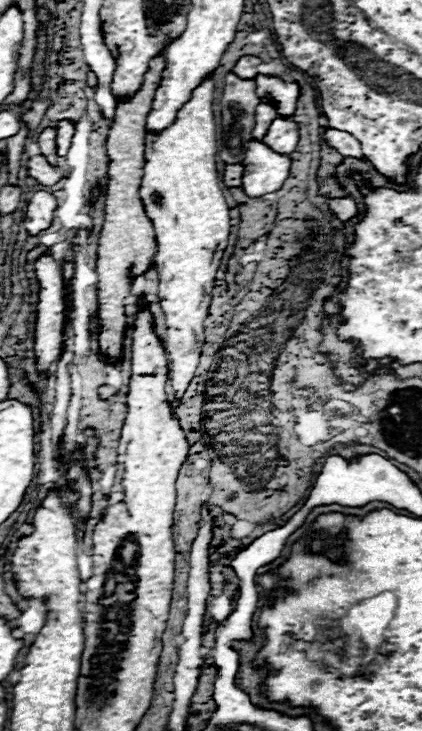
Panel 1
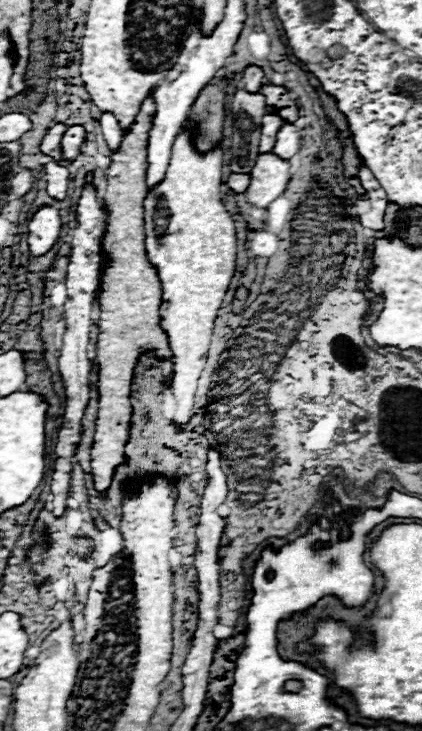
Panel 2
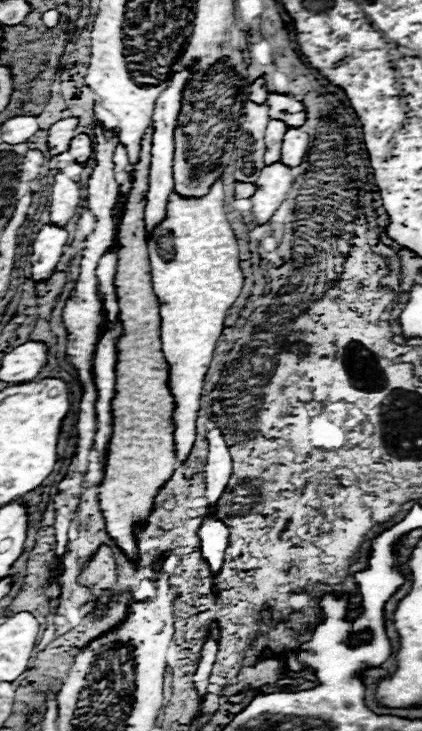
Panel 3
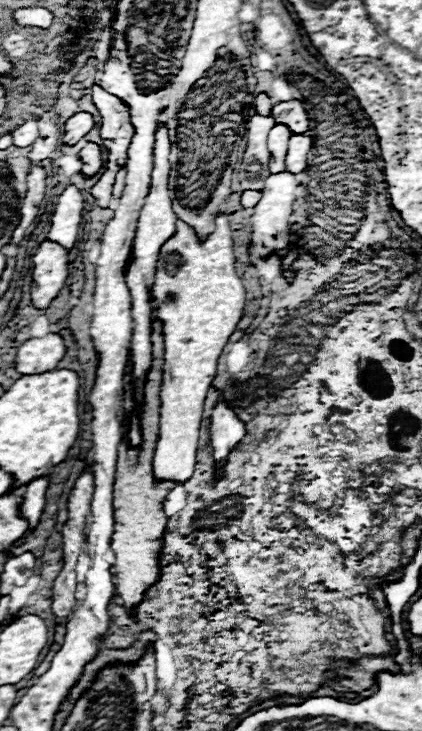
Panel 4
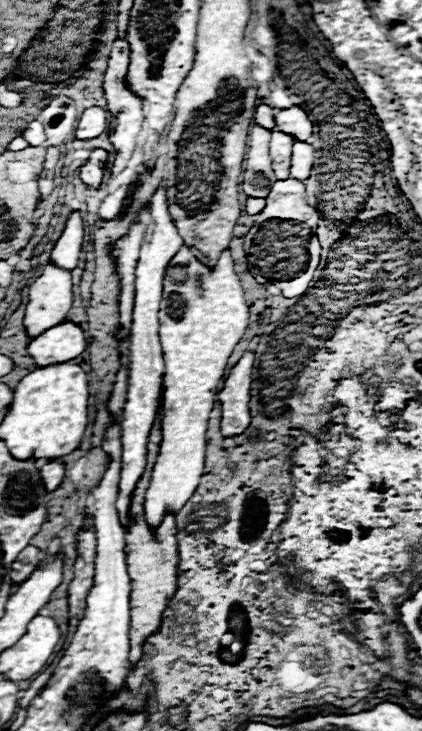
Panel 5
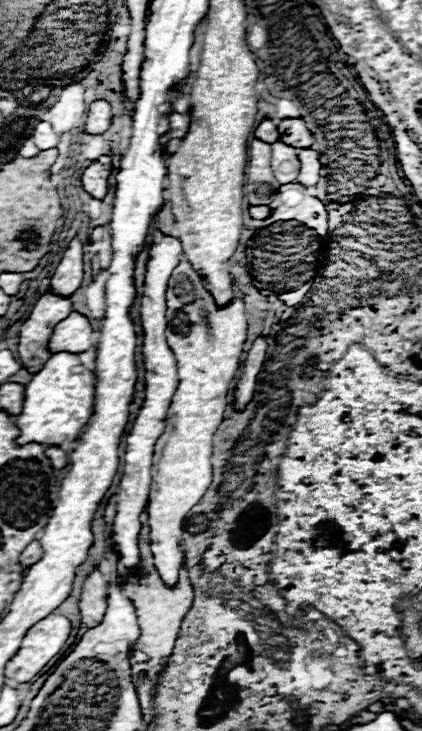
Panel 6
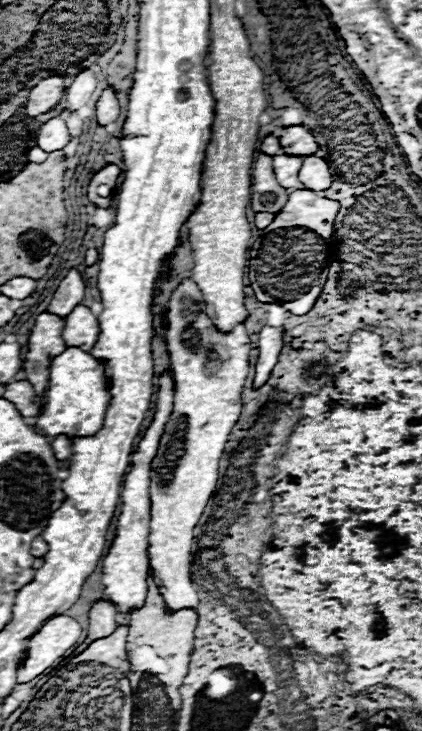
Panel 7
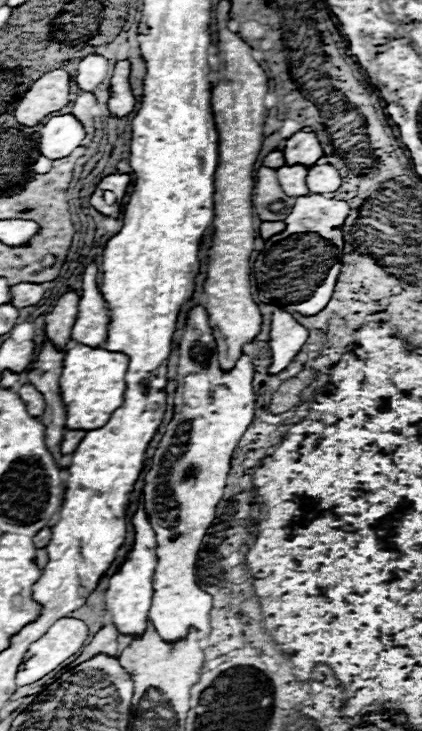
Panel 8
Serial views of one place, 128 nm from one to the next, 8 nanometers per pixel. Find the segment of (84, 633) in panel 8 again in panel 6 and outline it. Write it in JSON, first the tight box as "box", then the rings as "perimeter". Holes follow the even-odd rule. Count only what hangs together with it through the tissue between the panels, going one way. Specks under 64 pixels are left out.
{"box":[6,614,72,682],"perimeter":[[[50,614],[34,624],[22,640],[18,654],[6,666],[6,678],[12,682],[28,682],[34,678],[66,644],[72,624],[62,614]]]}

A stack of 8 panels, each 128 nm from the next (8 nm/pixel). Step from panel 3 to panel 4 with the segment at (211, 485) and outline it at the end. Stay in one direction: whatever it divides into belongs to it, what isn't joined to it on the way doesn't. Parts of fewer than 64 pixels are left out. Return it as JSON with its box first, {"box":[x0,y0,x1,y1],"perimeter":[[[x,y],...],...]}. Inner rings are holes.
{"box":[210,396,246,464],"perimeter":[[[220,396],[216,408],[212,410],[212,424],[210,424],[210,444],[214,450],[214,458],[218,464],[226,460],[232,446],[236,446],[244,434],[246,424],[238,418],[238,414],[232,410],[232,406],[226,402],[224,396]]]}

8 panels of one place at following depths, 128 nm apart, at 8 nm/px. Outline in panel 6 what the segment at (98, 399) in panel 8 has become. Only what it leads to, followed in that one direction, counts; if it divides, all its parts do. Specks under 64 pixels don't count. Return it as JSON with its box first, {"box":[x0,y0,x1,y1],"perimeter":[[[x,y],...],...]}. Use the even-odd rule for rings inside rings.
{"box":[16,352,94,446],"perimeter":[[[58,352],[52,354],[44,368],[32,376],[32,382],[24,390],[24,408],[16,416],[20,424],[20,444],[36,440],[44,446],[74,442],[82,428],[88,424],[94,408],[94,374],[86,370],[78,354]]]}

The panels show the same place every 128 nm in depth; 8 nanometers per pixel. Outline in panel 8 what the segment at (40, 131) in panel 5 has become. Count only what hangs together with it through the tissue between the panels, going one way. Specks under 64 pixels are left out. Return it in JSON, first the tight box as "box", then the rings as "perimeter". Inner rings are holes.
{"box":[40,114,86,160],"perimeter":[[[62,114],[50,118],[40,136],[40,154],[50,160],[66,158],[72,150],[80,146],[86,130],[74,114]]]}

